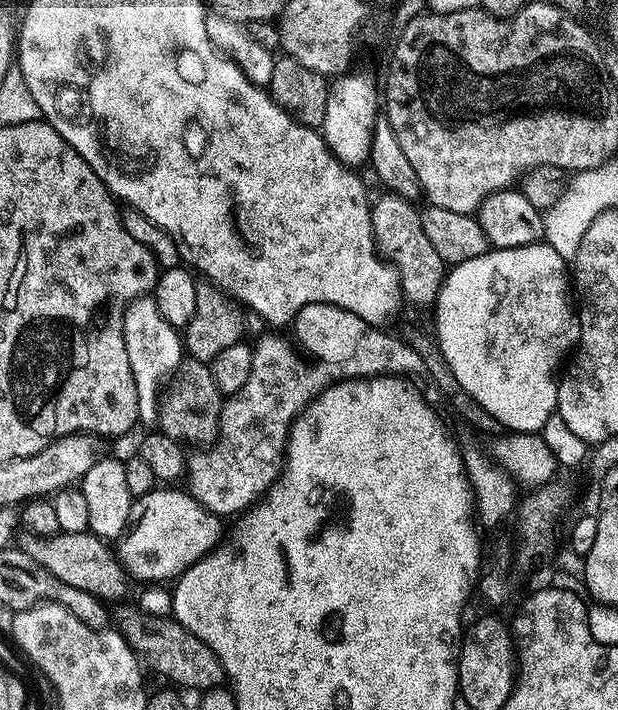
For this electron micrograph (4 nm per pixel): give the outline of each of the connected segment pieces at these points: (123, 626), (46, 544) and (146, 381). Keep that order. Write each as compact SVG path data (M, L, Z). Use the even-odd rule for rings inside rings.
M132 606L114 612L114 624L137 657L147 667L149 664L158 675L165 676L169 685L180 690L197 688L197 693L203 694L209 688L219 688L225 683L224 668L218 662L214 650L210 650L206 642L190 634L190 630L183 628L174 618L155 616L143 612L139 606Z
M21 531L18 536L18 547L38 566L46 566L54 578L66 582L66 586L78 586L86 594L94 594L98 599L111 602L120 600L128 592L130 577L113 549L91 532L60 532L55 536L35 536L32 532Z
M151 295L140 296L128 303L128 308L124 311L122 330L126 342L126 358L130 358L130 374L134 374L134 390L138 390L139 423L155 425L162 385L186 356L181 333L172 328L170 322L162 318L162 314L158 314L158 306Z

